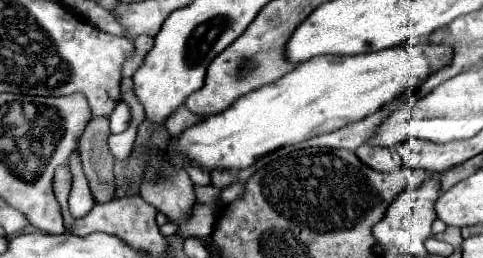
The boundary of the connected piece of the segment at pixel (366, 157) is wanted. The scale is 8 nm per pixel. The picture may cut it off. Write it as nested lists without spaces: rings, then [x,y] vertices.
[[[364,143],[364,145],[360,145],[360,147],[356,149],[356,155],[358,155],[358,159],[360,159],[362,163],[366,163],[368,167],[372,167],[372,169],[376,169],[376,171],[392,173],[392,171],[398,169],[398,165],[394,163],[390,151],[384,151],[382,147],[366,147],[366,143]]]

